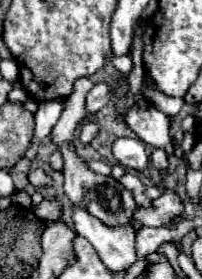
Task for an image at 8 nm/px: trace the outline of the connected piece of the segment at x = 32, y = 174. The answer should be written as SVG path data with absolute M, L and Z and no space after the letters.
M30 169L30 171L28 171L28 181L30 181L38 191L42 191L42 189L46 189L46 187L52 185L52 177L50 177L44 169Z

